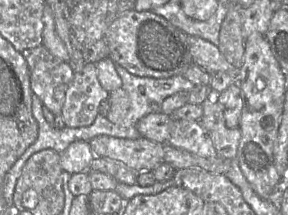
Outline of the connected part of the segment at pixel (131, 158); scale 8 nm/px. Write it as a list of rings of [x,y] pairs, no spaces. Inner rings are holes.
[[[99,135],[89,141],[97,157],[108,157],[136,171],[153,171],[164,161],[164,144],[145,137],[117,138]]]

